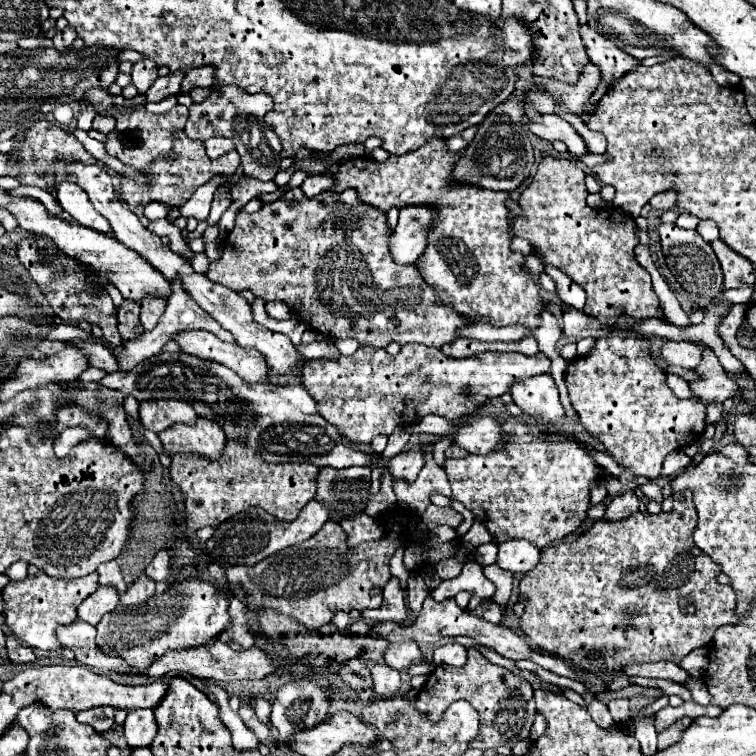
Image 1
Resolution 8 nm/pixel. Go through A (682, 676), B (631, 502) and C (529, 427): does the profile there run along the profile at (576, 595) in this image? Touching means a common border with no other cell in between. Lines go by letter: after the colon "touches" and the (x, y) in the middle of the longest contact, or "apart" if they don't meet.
A: touches (649, 662)
B: touches (620, 519)
C: touches (550, 544)

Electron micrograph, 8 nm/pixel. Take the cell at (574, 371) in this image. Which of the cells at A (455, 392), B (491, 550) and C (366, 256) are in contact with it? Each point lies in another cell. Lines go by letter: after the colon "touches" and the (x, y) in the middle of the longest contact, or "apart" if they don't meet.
A: touches (548, 358)
B: apart
C: touches (463, 327)

